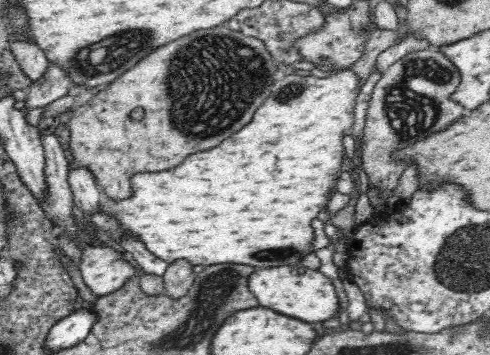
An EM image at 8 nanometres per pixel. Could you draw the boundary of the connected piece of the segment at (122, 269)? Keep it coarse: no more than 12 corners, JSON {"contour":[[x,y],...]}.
{"contour":[[87,244],[84,284],[98,297],[122,288],[136,268],[115,249]]}

